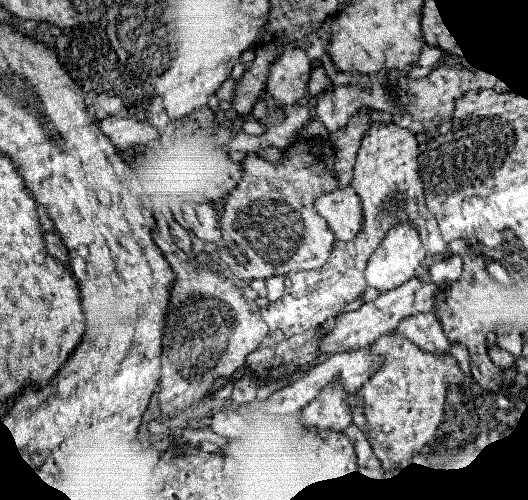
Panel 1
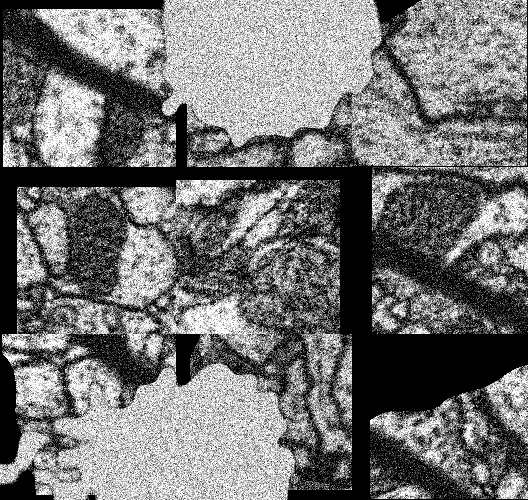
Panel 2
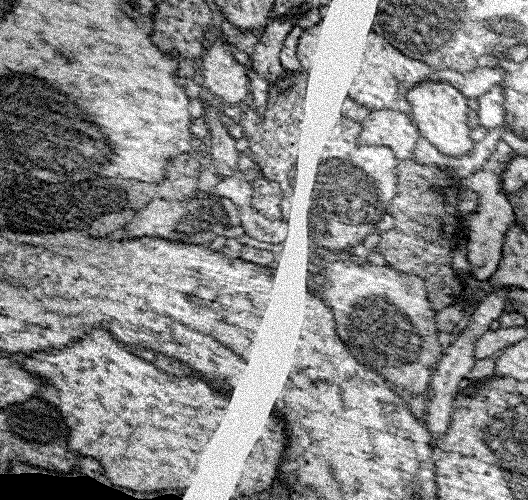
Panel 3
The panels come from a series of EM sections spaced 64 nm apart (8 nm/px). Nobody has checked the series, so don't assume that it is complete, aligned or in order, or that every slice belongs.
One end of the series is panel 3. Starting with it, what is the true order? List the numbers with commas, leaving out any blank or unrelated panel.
3, 1, 2

